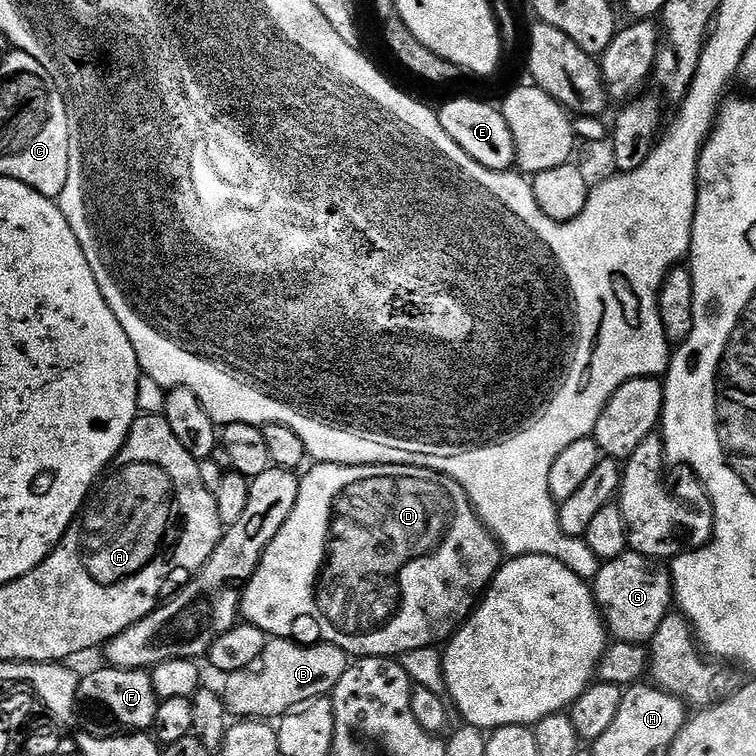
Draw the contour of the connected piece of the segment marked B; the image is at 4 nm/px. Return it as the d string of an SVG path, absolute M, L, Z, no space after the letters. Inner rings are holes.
M272 638L267 641L265 648L254 662L232 672L224 680L222 687L222 699L224 707L228 709L233 717L245 720L263 720L265 722L275 721L277 718L287 716L297 706L307 705L309 702L327 697L335 688L336 683L342 678L347 670L350 657L338 646L315 642L307 648L304 644L295 644L292 638Z

